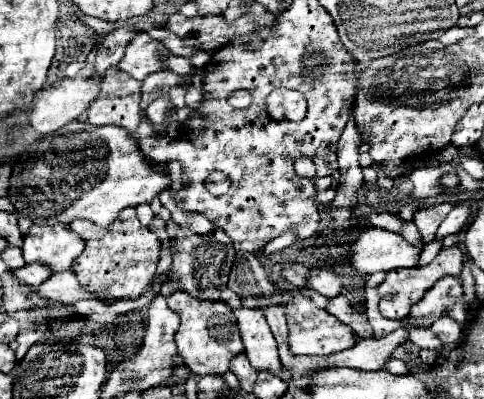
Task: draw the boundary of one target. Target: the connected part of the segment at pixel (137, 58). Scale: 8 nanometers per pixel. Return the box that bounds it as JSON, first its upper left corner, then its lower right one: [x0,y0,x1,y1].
[117,32,167,80]

